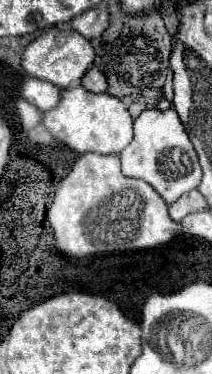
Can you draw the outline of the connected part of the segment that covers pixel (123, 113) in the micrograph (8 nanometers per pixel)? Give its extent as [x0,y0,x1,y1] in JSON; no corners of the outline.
[43,86,133,154]

